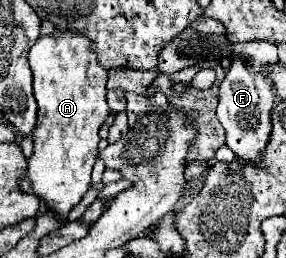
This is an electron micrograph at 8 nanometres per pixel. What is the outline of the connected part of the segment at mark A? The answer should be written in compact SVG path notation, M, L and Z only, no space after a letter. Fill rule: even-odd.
M55 31L51 37L39 37L29 51L29 63L37 99L37 125L33 129L33 155L27 159L27 173L19 179L19 189L37 195L65 225L69 211L91 187L99 127L111 113L105 101L107 71L99 67L97 53L91 53L91 41L79 37L79 33Z

